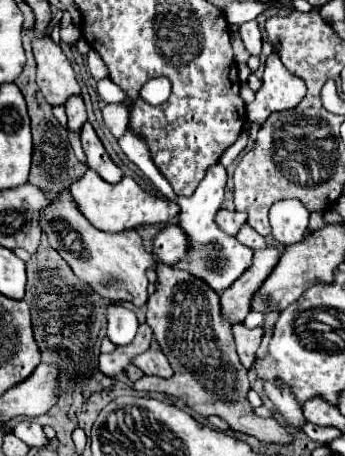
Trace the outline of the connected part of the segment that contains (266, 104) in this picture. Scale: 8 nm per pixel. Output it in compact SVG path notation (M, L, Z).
M272 52L266 58L266 70L262 76L262 88L256 92L252 104L246 106L246 116L250 122L262 124L276 110L294 108L306 94L306 84L302 78L292 74Z

